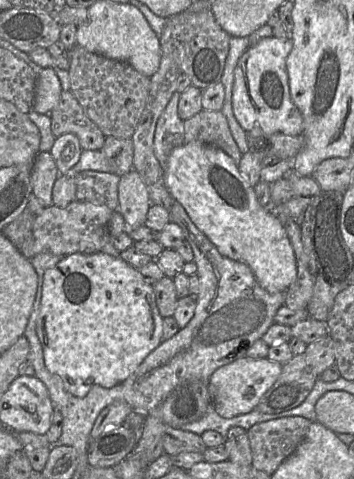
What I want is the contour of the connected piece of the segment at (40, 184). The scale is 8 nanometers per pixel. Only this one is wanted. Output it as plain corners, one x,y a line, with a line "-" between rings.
39,151
31,166
30,178
32,194
45,208
53,205
52,190
58,176
59,170
50,152

